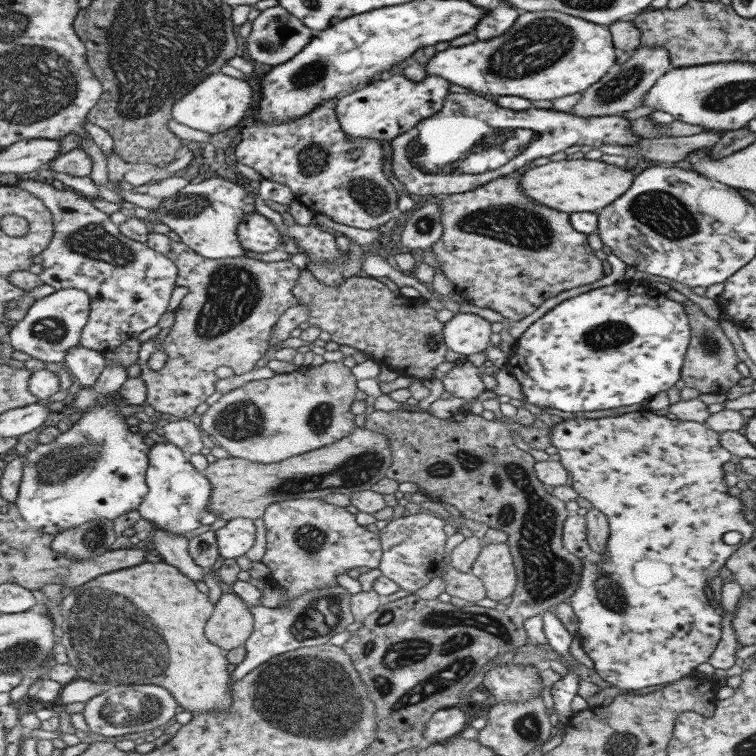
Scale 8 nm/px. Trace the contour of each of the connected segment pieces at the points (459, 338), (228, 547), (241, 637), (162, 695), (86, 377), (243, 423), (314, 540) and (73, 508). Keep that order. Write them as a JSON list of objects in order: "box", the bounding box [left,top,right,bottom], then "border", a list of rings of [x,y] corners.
[{"box":[442,312,491,354],"border":[[[455,312],[455,315],[444,324],[442,336],[452,352],[476,354],[486,350],[491,344],[491,323],[473,313]]]},{"box":[216,518,256,559],"border":[[[236,518],[216,530],[216,542],[219,555],[226,559],[244,556],[256,542],[256,526],[254,520]]]},{"box":[205,592,253,654],"border":[[[224,592],[205,625],[205,636],[225,654],[244,646],[253,632],[253,612],[243,599],[233,592]]]},{"box":[82,683,178,737],"border":[[[116,683],[108,691],[85,702],[82,714],[92,733],[104,737],[117,737],[166,727],[174,721],[178,705],[172,693],[162,686]]]},{"box":[65,344,105,388],"border":[[[81,344],[68,350],[65,362],[73,377],[84,388],[90,388],[98,380],[98,376],[100,376],[105,367],[104,355],[102,353],[84,348]]]},{"box":[200,362,357,464],"border":[[[342,362],[303,366],[272,378],[252,380],[224,393],[202,414],[200,428],[232,457],[260,464],[285,461],[328,446],[357,426],[350,408],[356,398],[356,377]]]},{"box":[261,498,382,603],"border":[[[319,498],[288,499],[268,506],[263,520],[267,545],[261,562],[270,568],[270,578],[267,583],[282,587],[286,592],[281,603],[289,602],[298,595],[318,587],[338,585],[338,574],[344,574],[348,569],[357,569],[358,566],[378,569],[382,558],[379,533],[368,531],[366,527],[358,525],[355,514],[350,513],[346,507],[336,506]]]},{"box":[15,393,151,537],"border":[[[108,393],[96,400],[82,417],[66,432],[50,443],[40,443],[36,449],[26,451],[22,481],[15,504],[29,528],[36,532],[52,534],[56,537],[70,528],[82,526],[88,520],[112,520],[118,516],[137,510],[148,494],[146,472],[148,452],[151,446],[144,442],[140,434],[130,432],[130,426],[120,416],[121,398],[117,393]]]}]

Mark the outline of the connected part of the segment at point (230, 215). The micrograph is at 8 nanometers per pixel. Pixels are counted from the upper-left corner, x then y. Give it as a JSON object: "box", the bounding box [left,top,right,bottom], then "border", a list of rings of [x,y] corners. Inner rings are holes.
{"box":[158,178,256,259],"border":[[[208,178],[200,183],[189,183],[178,194],[164,198],[158,220],[167,224],[186,246],[203,258],[230,259],[245,255],[238,240],[238,221],[250,212],[256,212],[255,198],[247,190],[225,178]]]}

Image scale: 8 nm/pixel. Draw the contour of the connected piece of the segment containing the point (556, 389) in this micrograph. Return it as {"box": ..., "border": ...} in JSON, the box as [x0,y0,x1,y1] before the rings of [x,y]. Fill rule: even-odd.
{"box":[505,281,692,412],"border":[[[624,281],[613,285],[603,286],[581,293],[575,297],[568,298],[544,316],[530,324],[526,331],[516,341],[516,346],[509,352],[505,368],[512,373],[522,388],[522,402],[528,402],[534,406],[544,408],[556,408],[562,412],[592,412],[592,410],[608,410],[609,408],[620,408],[620,406],[640,405],[642,402],[652,399],[659,392],[666,392],[681,379],[681,368],[684,364],[686,350],[690,346],[692,331],[688,325],[688,315],[681,302],[676,302],[648,285]]]}

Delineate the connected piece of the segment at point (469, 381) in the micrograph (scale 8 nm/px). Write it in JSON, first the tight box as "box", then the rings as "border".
{"box":[442,361,487,401],"border":[[[469,361],[456,365],[442,375],[444,390],[450,392],[452,397],[456,396],[465,401],[477,398],[487,390],[480,377],[482,373],[484,373],[484,367],[474,366]]]}

